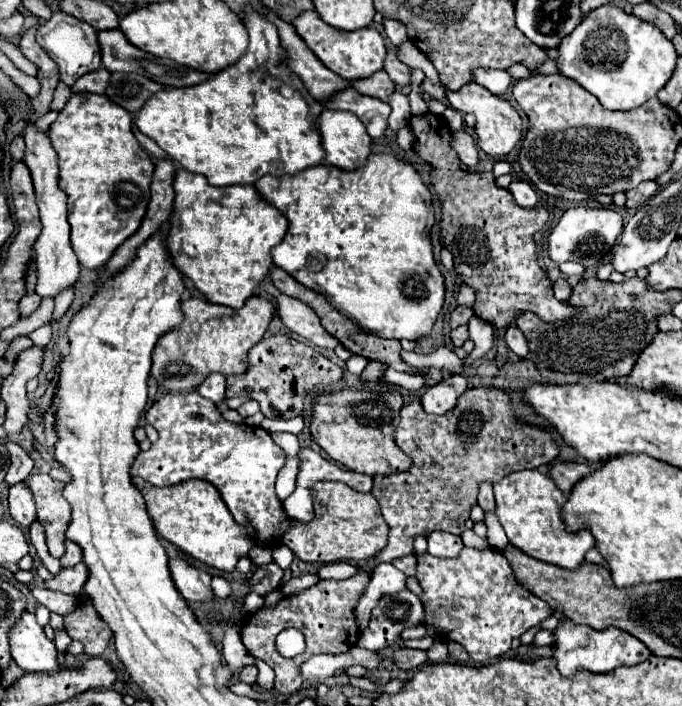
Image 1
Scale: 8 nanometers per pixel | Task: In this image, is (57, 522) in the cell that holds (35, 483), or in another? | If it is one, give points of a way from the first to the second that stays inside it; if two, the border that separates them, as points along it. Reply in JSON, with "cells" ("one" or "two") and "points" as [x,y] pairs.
{"cells":"one","points":[[51,498]]}

